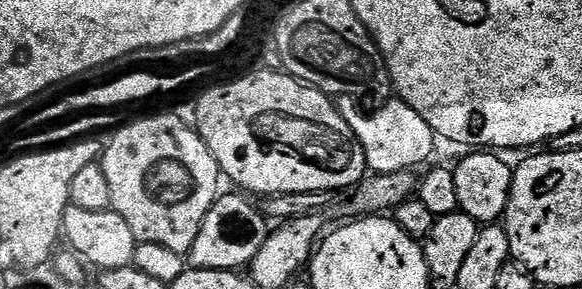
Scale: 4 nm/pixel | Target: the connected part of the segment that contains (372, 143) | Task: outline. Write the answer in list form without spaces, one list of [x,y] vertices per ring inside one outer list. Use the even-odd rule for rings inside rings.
[[[351,96],[338,97],[339,113],[349,122],[353,134],[361,142],[365,150],[367,167],[372,173],[382,174],[385,172],[410,172],[418,169],[418,164],[426,165],[431,151],[435,148],[437,137],[435,131],[413,110],[408,104],[404,104],[398,98],[392,98],[384,108],[364,111],[360,101]]]

